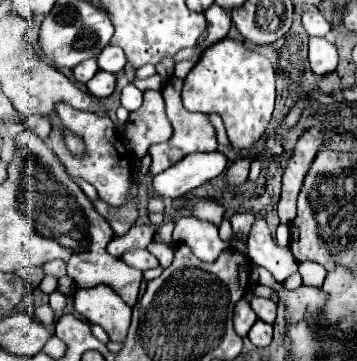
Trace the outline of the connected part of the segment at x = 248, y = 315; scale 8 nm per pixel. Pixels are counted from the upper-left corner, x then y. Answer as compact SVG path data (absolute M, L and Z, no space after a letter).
M241 298L241 300L237 302L233 322L235 322L235 332L237 332L241 338L245 338L245 336L247 336L247 332L251 330L251 326L257 322L255 312L253 312L251 304L249 304L245 298Z

